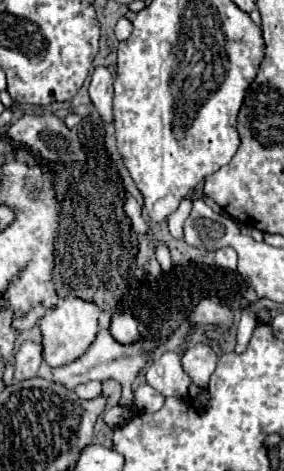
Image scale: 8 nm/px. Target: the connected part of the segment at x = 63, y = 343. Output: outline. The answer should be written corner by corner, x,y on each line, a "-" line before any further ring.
76,296
62,300
54,310
46,312
46,316
40,320
44,360
54,368
54,366
70,364
72,360
80,358
88,350
88,344
92,344
92,340
98,334
100,312
102,310
94,302
86,302
86,300
80,300

